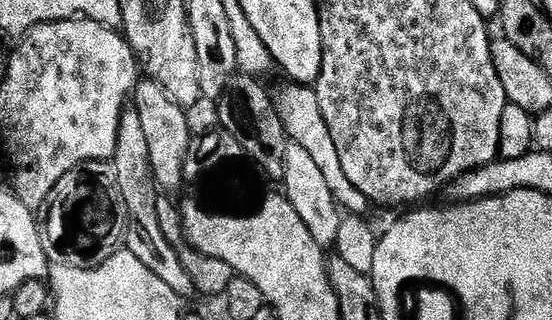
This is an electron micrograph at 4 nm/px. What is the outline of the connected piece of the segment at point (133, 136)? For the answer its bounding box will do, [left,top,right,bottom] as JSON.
[112,108,196,300]

